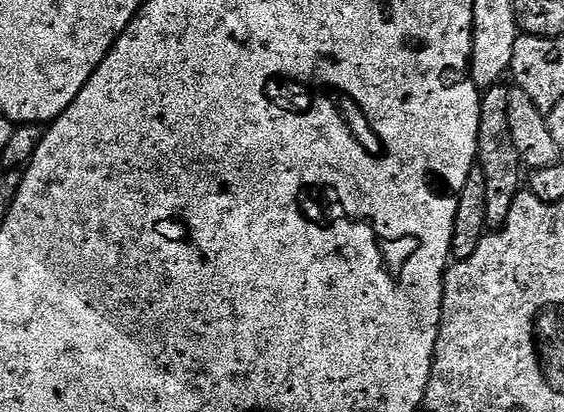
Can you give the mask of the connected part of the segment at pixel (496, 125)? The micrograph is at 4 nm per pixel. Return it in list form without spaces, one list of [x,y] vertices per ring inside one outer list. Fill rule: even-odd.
[[[508,86],[490,87],[482,94],[479,113],[476,162],[483,169],[483,177],[487,181],[487,224],[493,229],[500,228],[507,221],[507,213],[511,213],[511,205],[523,187],[523,164],[521,154],[515,149],[515,141],[511,137],[508,100]]]

